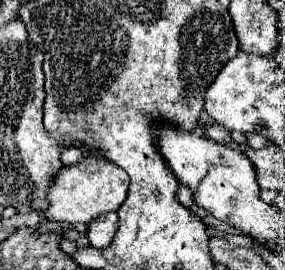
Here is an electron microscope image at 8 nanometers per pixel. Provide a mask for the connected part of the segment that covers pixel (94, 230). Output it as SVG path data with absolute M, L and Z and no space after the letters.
M114 211L112 213L104 213L104 217L94 219L88 225L88 239L90 239L92 247L110 245L116 229L118 229L118 215Z

